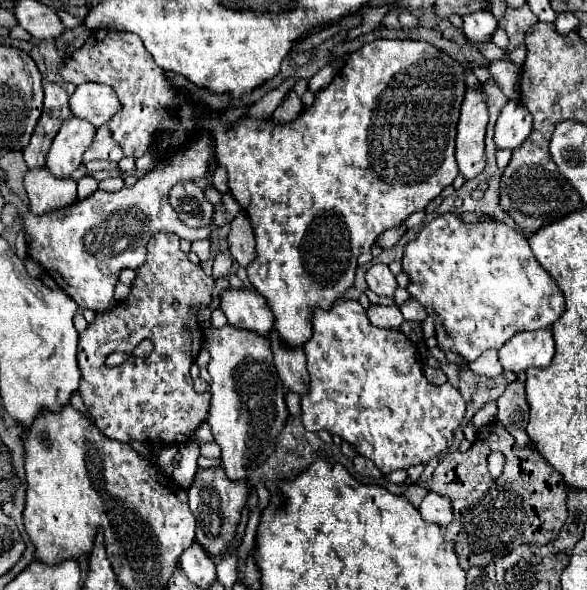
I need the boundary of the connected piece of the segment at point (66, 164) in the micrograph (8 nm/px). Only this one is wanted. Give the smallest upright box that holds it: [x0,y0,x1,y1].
[46,119,96,177]

